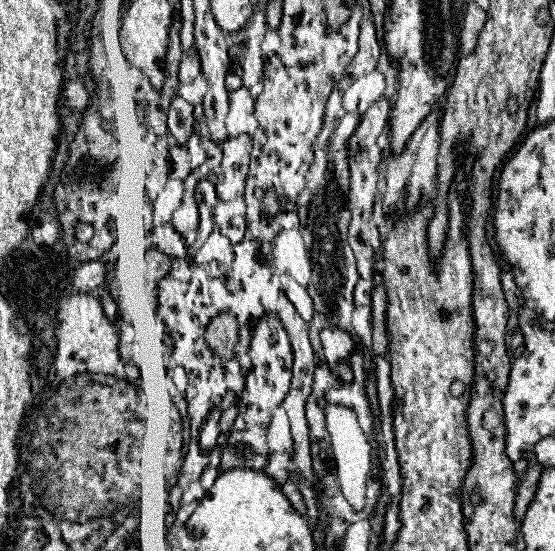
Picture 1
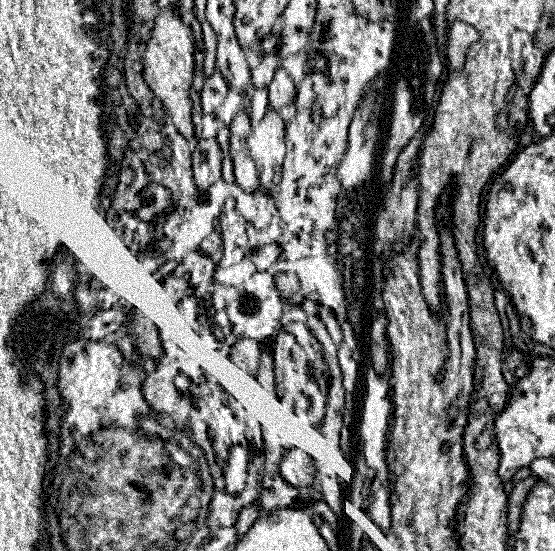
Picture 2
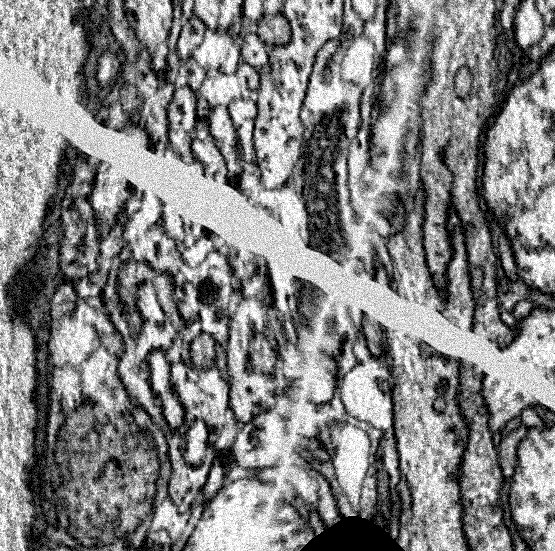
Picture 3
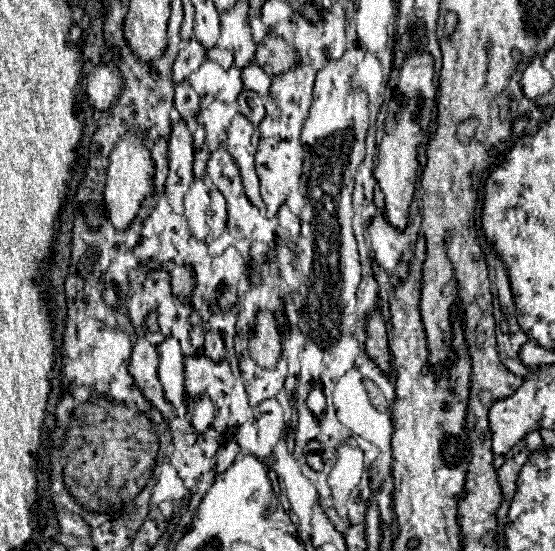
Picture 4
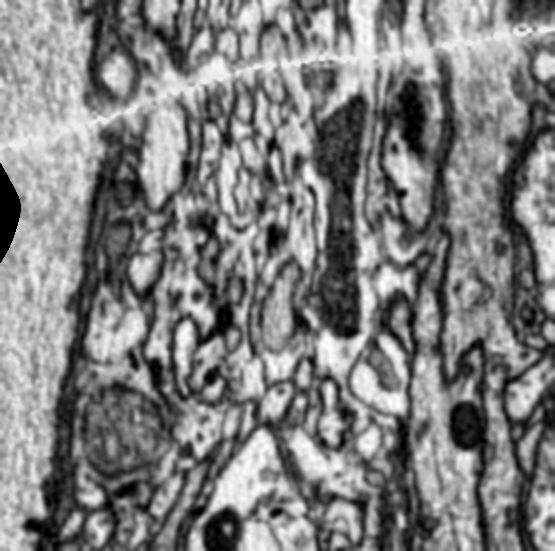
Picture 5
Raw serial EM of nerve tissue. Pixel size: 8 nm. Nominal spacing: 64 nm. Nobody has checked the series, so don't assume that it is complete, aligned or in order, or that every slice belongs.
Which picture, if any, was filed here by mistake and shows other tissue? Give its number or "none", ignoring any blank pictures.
none

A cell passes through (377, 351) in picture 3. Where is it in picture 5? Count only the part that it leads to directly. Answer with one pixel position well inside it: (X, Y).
(401, 315)

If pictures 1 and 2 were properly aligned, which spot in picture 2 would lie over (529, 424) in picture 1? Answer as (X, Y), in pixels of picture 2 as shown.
(522, 444)

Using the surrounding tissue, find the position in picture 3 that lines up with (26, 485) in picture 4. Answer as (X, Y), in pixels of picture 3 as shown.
(26, 519)

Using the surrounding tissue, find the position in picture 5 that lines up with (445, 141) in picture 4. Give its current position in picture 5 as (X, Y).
(462, 128)

